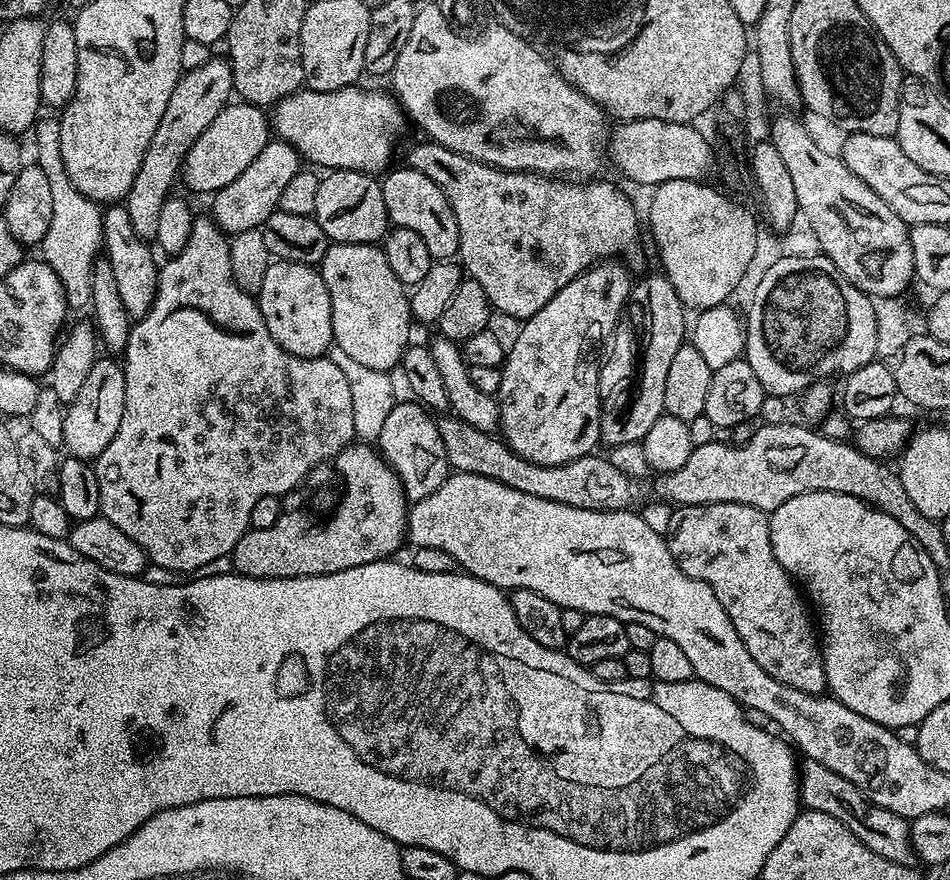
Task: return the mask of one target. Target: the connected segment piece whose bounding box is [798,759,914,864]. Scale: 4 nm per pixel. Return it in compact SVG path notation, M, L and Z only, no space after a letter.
M805 759L798 768L798 787L800 804L805 809L838 818L838 822L842 822L842 826L846 826L846 830L850 830L858 842L870 846L874 854L882 854L882 858L899 864L908 864L913 859L909 821L890 810L879 808L877 804L869 804L854 782L846 782L846 778L834 774L834 770L826 770L826 766Z

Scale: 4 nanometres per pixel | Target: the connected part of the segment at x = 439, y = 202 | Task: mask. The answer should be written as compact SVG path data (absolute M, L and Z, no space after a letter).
M407 166L395 168L382 180L382 198L386 202L389 221L397 228L415 230L425 240L433 261L452 260L460 251L458 218L454 218L446 194L426 174Z

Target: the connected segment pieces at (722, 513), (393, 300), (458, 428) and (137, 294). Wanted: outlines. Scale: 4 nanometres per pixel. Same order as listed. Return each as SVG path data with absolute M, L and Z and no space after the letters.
M689 504L672 513L670 526L666 533L668 549L676 560L677 566L691 580L706 582L706 586L710 586L710 590L714 590L714 598L718 598L718 602L722 602L722 610L726 610L730 622L734 622L734 630L738 630L738 638L742 638L746 650L750 650L750 658L754 658L754 662L758 662L758 666L762 666L762 670L766 670L766 674L770 674L770 678L778 678L778 682L782 682L786 686L794 686L794 690L802 690L806 694L819 696L827 689L828 683L826 682L826 670L824 669L824 655L820 652L818 632L814 627L814 620L810 615L809 605L806 603L801 589L797 587L792 577L778 562L778 558L774 558L774 550L770 542L769 519L769 513L758 510L754 506L746 506L745 504Z
M329 243L318 271L330 294L335 347L350 354L350 358L361 366L391 373L410 346L408 335L414 321L409 293L405 284L394 278L394 270L390 270L390 262L386 262L383 247Z
M441 415L436 420L436 425L442 434L442 446L446 446L448 463L457 472L478 474L482 478L494 478L494 482L502 482L502 486L510 486L510 490L522 490L522 494L534 494L534 498L550 498L550 502L562 502L562 506L578 506L578 510L623 512L631 509L632 503L640 496L640 488L636 485L639 483L633 477L622 474L622 470L618 470L618 466L611 464L603 455L589 454L574 462L566 462L562 466L538 466L538 462L530 462L519 456L499 435L474 430L474 426L451 415Z
M117 202L103 209L104 240L103 251L114 270L115 281L118 282L119 297L126 306L133 321L141 320L150 310L156 297L156 283L160 277L158 260L152 257L148 249L149 241L134 230L130 222L130 214L123 203Z

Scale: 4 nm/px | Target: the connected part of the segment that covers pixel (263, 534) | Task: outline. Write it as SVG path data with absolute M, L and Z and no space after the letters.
M353 442L342 449L334 458L334 465L344 479L344 488L333 486L324 494L324 510L316 512L314 528L302 528L300 516L281 514L274 526L252 528L232 551L232 567L239 575L253 576L259 580L285 580L291 576L325 576L354 566L366 566L370 562L395 557L400 543L405 543L408 530L408 509L410 501L404 495L402 482L396 477L383 456L371 443Z

